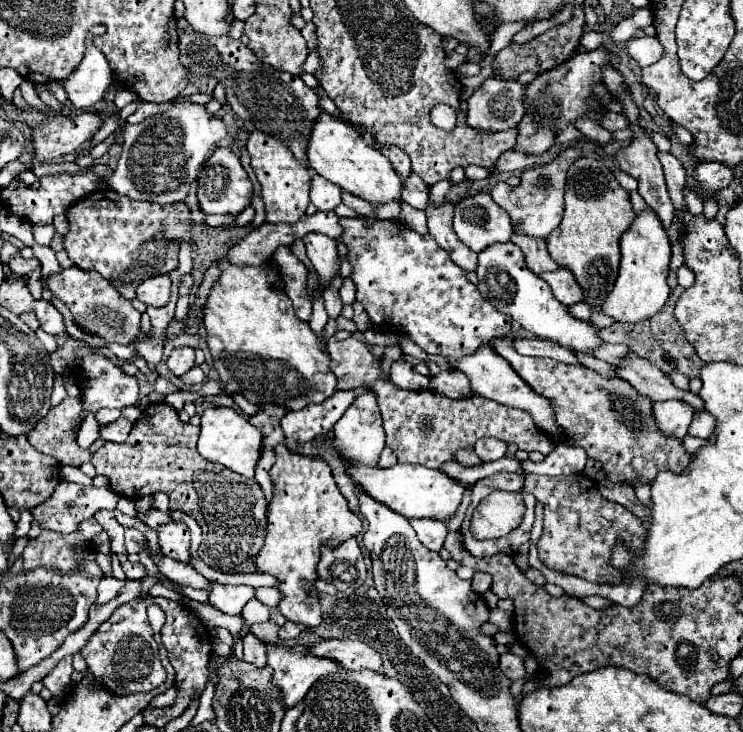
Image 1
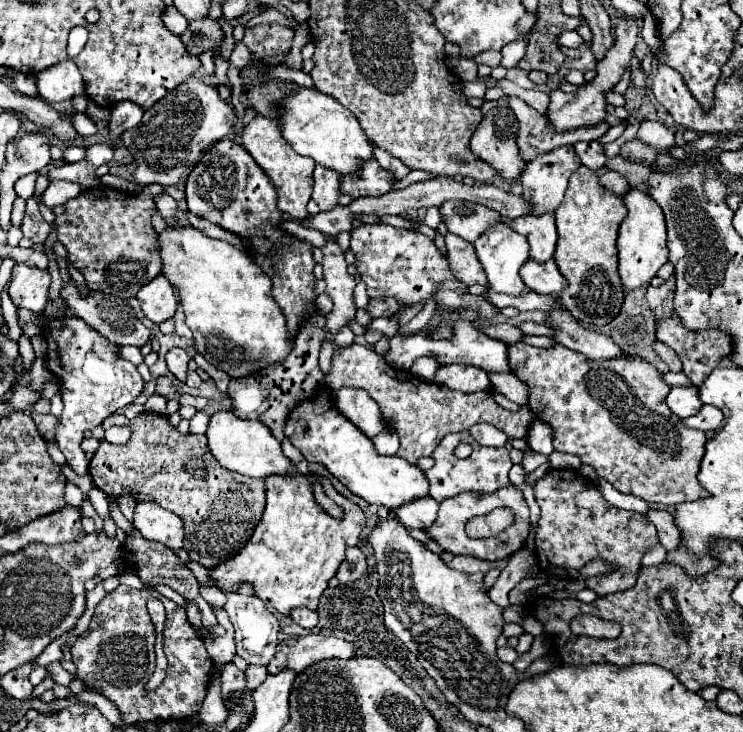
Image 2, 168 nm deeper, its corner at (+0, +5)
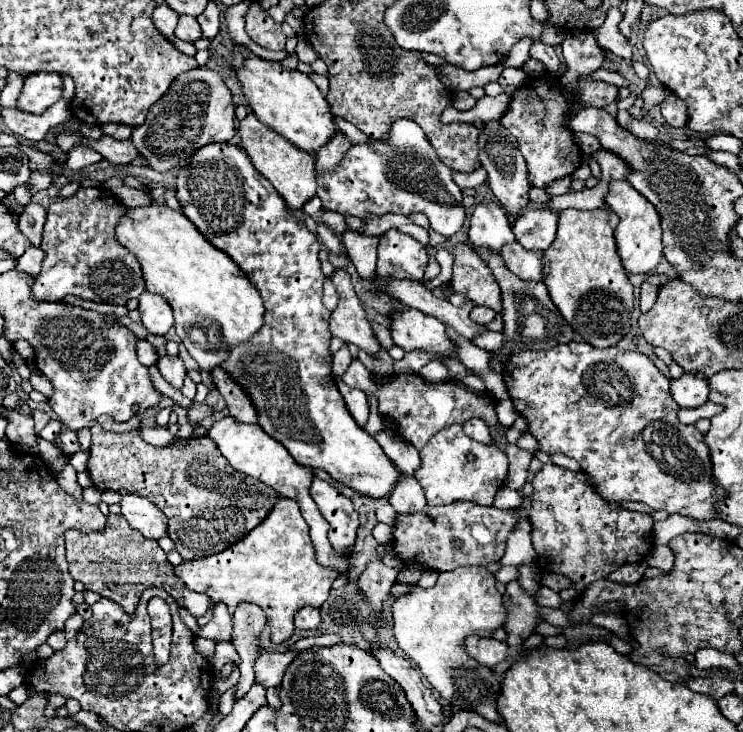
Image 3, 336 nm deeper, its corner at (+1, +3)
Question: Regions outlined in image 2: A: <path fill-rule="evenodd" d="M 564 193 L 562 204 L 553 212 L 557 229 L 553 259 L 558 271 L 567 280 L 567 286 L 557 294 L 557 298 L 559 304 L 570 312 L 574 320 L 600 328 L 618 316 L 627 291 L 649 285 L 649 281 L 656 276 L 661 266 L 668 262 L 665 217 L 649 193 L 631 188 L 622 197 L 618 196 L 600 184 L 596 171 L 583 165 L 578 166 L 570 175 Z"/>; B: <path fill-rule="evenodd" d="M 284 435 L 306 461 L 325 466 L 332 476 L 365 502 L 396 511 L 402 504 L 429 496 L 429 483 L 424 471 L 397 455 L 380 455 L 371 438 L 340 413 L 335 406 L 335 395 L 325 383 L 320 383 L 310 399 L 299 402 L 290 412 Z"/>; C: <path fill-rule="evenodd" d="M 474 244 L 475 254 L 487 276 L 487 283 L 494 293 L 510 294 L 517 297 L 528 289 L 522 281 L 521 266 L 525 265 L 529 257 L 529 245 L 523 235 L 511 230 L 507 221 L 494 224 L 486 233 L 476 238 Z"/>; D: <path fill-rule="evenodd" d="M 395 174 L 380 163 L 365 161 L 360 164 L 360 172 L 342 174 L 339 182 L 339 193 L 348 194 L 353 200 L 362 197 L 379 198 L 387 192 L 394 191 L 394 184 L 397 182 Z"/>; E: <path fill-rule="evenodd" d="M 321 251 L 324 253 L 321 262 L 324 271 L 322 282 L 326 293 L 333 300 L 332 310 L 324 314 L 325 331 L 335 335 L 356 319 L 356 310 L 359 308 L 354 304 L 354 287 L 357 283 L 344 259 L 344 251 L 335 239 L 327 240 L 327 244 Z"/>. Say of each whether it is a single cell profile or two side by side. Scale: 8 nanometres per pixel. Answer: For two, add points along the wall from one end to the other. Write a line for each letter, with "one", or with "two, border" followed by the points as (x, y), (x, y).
A: two, border (621, 197), (626, 215), (619, 224), (616, 237), (617, 271), (626, 291)
B: one
C: one
D: one
E: one

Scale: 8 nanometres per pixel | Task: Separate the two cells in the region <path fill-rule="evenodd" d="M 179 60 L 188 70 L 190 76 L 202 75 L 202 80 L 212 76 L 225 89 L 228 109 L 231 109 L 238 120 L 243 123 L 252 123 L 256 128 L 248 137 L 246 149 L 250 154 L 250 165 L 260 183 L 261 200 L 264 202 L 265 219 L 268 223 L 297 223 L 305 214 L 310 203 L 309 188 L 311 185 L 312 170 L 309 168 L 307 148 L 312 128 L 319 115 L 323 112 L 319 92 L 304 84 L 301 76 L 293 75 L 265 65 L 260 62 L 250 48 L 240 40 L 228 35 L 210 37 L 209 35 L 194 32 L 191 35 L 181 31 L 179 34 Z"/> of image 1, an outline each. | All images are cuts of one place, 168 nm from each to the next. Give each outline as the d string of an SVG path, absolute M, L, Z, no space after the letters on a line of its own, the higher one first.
M181 31L179 34L179 60L182 66L188 70L190 76L202 75L202 80L212 76L222 84L225 89L228 109L231 109L238 120L243 123L252 123L256 130L262 131L280 142L285 143L285 147L290 149L301 165L309 166L307 159L307 148L311 136L312 128L319 115L323 112L321 107L321 97L319 92L304 84L301 76L293 75L284 71L265 65L260 62L250 48L240 40L233 39L228 35L222 37L210 37L209 35L194 32L191 35Z
M252 131L246 143L246 149L250 154L250 165L260 183L261 200L264 202L265 219L268 223L297 223L305 214L310 203L309 188L311 185L312 170L309 166L301 165L294 158L285 143L280 142L262 131Z

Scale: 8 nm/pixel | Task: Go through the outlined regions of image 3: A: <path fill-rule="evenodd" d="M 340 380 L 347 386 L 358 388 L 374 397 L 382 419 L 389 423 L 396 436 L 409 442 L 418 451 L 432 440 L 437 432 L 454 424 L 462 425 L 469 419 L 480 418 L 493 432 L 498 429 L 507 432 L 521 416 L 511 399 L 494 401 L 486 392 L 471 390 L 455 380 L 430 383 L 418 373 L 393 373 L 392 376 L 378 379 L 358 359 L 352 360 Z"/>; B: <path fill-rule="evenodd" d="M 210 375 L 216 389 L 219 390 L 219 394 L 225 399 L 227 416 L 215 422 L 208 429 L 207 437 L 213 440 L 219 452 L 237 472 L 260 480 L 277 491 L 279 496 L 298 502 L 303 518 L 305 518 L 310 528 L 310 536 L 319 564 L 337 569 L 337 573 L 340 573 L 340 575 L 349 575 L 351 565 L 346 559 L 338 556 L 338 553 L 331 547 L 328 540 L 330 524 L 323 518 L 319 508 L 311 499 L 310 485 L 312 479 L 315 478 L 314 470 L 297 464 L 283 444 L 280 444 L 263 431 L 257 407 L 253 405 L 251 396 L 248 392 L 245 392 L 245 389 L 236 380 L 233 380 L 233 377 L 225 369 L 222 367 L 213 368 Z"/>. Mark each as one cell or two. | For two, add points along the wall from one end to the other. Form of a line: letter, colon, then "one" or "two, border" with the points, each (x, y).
A: two, border (496, 401), (494, 413), (509, 428)
B: two, border (227, 415), (243, 423), (256, 423), (259, 425)

